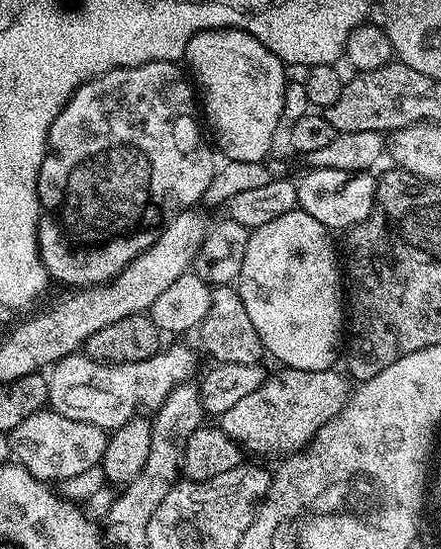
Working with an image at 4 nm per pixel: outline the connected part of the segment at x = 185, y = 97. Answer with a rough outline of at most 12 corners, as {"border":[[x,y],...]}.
{"border":[[177,63],[72,93],[36,181],[53,283],[117,278],[218,165]]}

